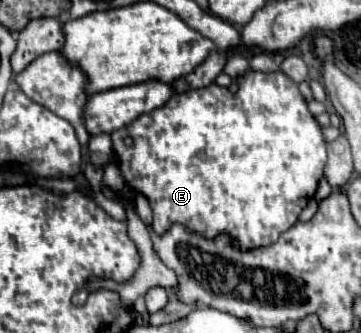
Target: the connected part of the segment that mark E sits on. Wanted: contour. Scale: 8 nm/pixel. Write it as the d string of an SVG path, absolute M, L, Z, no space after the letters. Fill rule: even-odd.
M247 70L243 76L239 76L237 84L239 84L239 90L235 96L227 88L217 86L215 82L209 84L207 88L189 90L183 94L173 94L165 106L161 106L149 114L139 116L129 126L115 130L111 134L113 150L119 158L119 168L123 172L123 178L125 178L127 186L131 186L135 192L143 194L149 200L151 210L153 210L153 230L157 234L163 234L171 224L179 222L179 224L185 224L189 230L203 232L205 236L215 236L219 232L227 232L237 240L239 248L269 246L269 244L275 244L277 238L299 220L301 210L315 196L317 182L323 176L323 166L327 162L327 142L325 142L325 136L321 132L321 126L317 124L317 120L309 112L307 102L299 92L299 86L293 80L289 80L289 76L285 76L283 72L255 72L255 70ZM127 136L131 136L131 146L125 142Z

